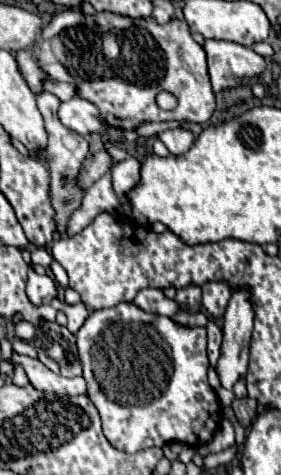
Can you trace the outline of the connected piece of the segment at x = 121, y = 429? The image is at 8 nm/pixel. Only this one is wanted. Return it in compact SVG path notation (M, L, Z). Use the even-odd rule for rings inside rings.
M134 303L100 309L88 315L84 325L76 333L78 359L88 383L88 397L96 405L106 439L124 453L136 453L148 447L164 447L166 443L186 443L192 447L206 445L222 417L222 409L214 389L206 381L208 357L206 357L206 329L182 327L162 315L144 313Z

